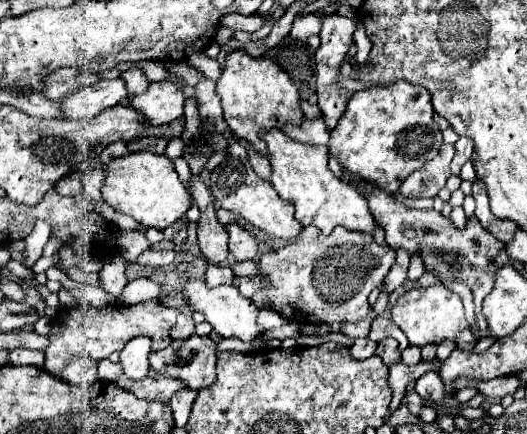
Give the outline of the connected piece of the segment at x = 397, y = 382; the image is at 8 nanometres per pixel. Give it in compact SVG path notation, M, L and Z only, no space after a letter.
M420 362L414 366L407 366L405 363L399 363L395 367L391 367L389 373L389 387L393 391L393 401L391 401L391 409L395 411L401 405L401 399L405 395L405 387L411 379L419 379L423 373L433 370L432 366L425 362Z

